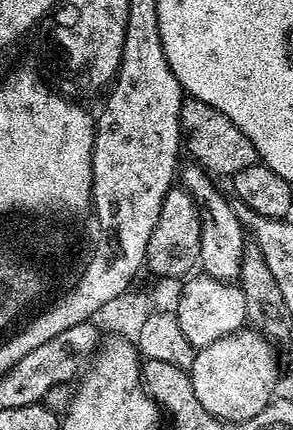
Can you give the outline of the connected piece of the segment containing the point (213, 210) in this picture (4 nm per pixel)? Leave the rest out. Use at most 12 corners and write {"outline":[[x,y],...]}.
{"outline":[[196,163],[179,181],[202,213],[200,270],[240,273],[245,233],[214,180]]}

